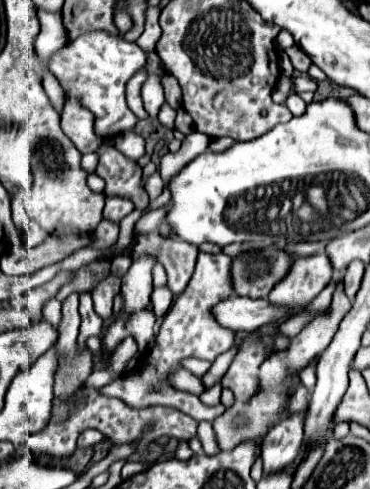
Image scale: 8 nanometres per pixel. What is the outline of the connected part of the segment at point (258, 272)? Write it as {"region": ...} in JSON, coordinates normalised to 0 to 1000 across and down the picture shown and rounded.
{"region":[[[751,501],[654,517],[627,534],[632,599],[676,611],[724,607],[735,587],[773,566],[789,534],[800,534],[800,521]]]}

